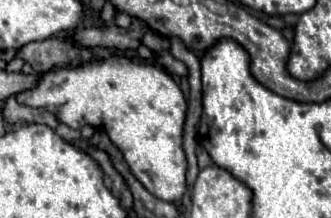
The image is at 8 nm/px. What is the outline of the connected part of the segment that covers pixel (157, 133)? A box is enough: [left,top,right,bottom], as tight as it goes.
[16,56,186,202]

